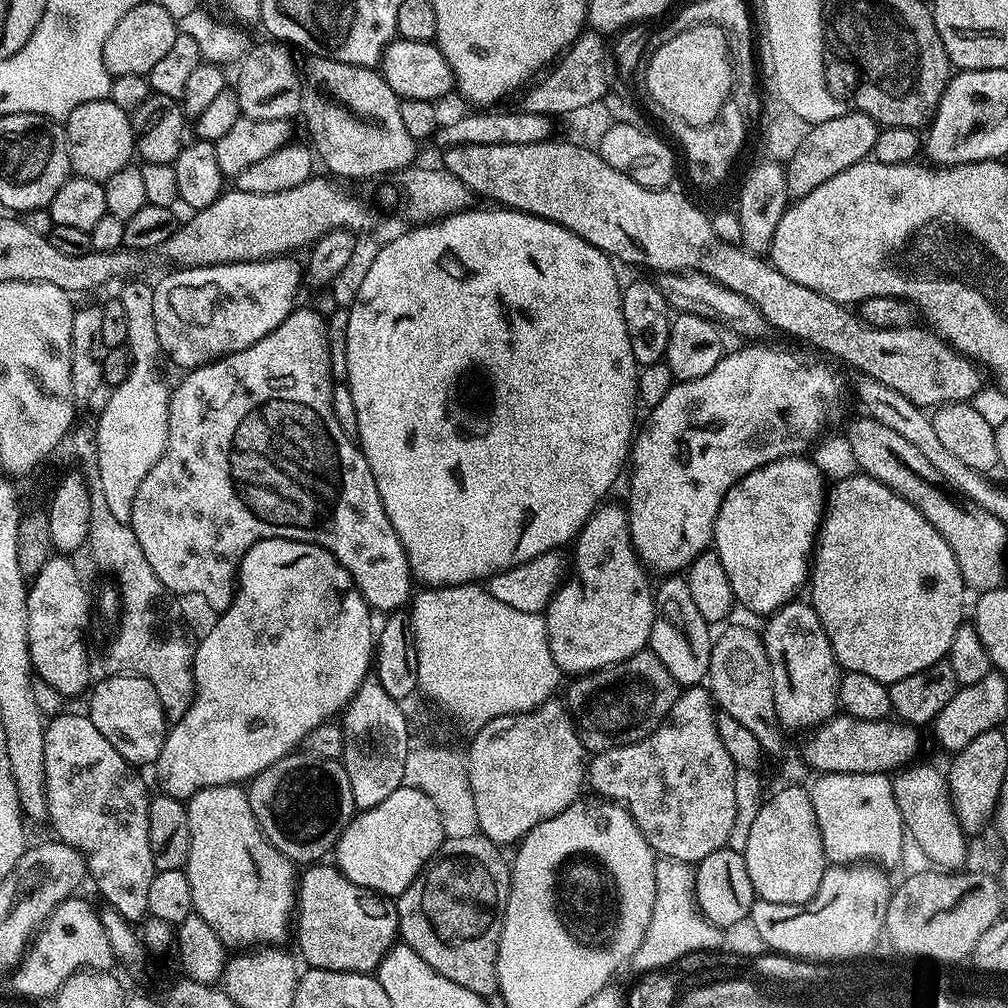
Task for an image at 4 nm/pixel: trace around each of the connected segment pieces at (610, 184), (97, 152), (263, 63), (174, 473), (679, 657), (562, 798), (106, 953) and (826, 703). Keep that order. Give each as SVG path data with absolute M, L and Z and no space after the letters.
M549 138L526 145L486 144L473 147L468 156L468 168L472 171L471 185L475 189L489 188L493 198L504 203L501 205L514 206L517 212L540 216L544 220L561 224L563 228L569 228L574 235L590 242L617 261L620 259L628 264L650 264L664 270L695 270L732 292L742 294L763 313L769 325L774 324L780 331L789 332L824 352L846 360L853 364L853 369L878 378L878 382L890 386L890 390L898 390L902 398L910 398L910 402L914 402L919 408L932 410L941 404L968 402L973 393L982 387L981 369L967 356L945 344L935 332L920 326L872 328L851 307L834 302L806 286L798 286L798 282L786 278L786 274L779 272L763 255L750 252L739 244L727 244L719 240L712 229L709 213L706 214L698 205L691 204L682 193L638 186L638 182L606 163L599 151L574 145L567 138L556 139Z
M110 99L86 102L75 108L63 125L64 136L68 140L68 157L72 172L91 180L105 181L117 170L133 163L136 139L132 133L129 113L123 112Z
M268 42L270 44L253 43L244 57L240 59L234 83L234 91L240 103L241 113L255 120L287 120L299 113L302 108L302 72L296 69L296 60L292 57L293 49L284 42Z
M297 306L290 315L266 338L254 342L254 346L246 346L246 350L232 352L221 356L200 368L193 368L183 373L184 381L177 388L171 389L168 398L168 441L164 452L154 462L152 469L138 486L138 492L132 499L131 526L138 538L138 546L142 546L142 554L146 554L146 562L154 569L154 574L166 586L169 592L197 592L210 607L213 613L219 614L228 609L234 599L238 587L240 563L245 554L255 546L257 540L301 540L307 544L322 546L356 582L356 588L364 595L369 609L380 614L387 614L403 609L413 595L414 577L408 570L406 550L394 530L390 526L390 518L386 518L386 510L382 506L382 498L378 494L378 486L374 482L374 474L370 474L370 466L359 443L342 430L334 414L332 401L332 371L330 370L330 350L328 349L328 325L325 317L311 306Z
M672 574L664 580L654 592L654 599L657 609L662 610L662 614L657 615L656 621L652 624L650 638L648 639L648 648L670 670L670 674L684 688L694 688L703 685L708 678L708 667L710 666L710 654L712 653L712 642L714 639L713 629L702 618L701 612L694 607L694 597L690 595L690 586L687 579L680 574Z
M549 698L528 712L496 717L482 726L471 737L468 755L472 806L477 810L479 835L498 846L515 845L534 826L562 814L571 804L577 803L580 787L586 784L586 749L572 723L571 715L563 703Z
M69 898L48 916L35 933L19 968L11 973L12 988L20 996L40 1000L43 996L55 997L60 988L77 970L108 970L117 963L106 930L100 921L99 911L84 900Z
M811 603L783 604L767 617L768 625L762 628L766 654L772 667L774 682L774 706L785 729L815 729L827 724L838 712L840 677L842 669L836 663L836 655L822 630L822 622Z

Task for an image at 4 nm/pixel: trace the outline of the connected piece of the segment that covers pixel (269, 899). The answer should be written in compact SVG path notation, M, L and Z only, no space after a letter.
M223 784L222 786L210 786L200 788L194 795L189 796L186 801L188 809L188 821L190 822L190 854L186 871L190 878L190 890L192 891L192 906L195 915L202 917L210 925L210 930L218 934L218 938L223 942L228 950L252 950L257 946L280 946L284 939L289 939L290 929L294 924L294 913L298 908L298 868L291 860L279 852L275 846L264 836L260 824L254 818L254 810L250 810L248 793L243 787L234 784Z

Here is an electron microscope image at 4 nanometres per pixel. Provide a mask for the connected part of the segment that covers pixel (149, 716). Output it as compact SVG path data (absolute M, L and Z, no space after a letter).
M108 674L103 678L105 680L97 679L91 685L90 695L87 697L87 716L92 719L94 726L98 726L102 738L106 738L106 742L110 742L110 746L114 746L114 750L118 750L118 754L122 754L128 764L155 765L162 754L164 737L170 727L158 698L158 690L154 690L145 676Z

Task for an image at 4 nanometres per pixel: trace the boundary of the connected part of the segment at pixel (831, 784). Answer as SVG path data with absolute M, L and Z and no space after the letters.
M825 772L810 784L818 830L824 839L824 855L833 865L853 862L892 862L906 837L905 824L895 804L893 781L885 773L846 774Z

